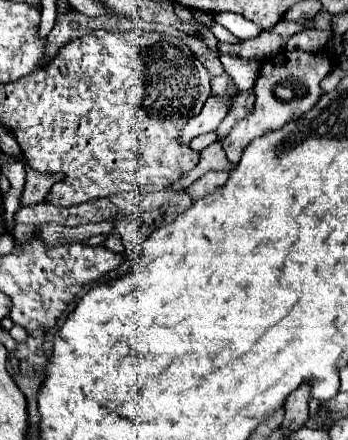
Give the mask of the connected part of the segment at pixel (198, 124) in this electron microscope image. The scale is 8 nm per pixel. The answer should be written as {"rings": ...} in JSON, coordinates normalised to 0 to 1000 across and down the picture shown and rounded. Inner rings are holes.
{"rings":[[[592,230],[580,252],[557,266],[540,270],[540,280],[517,293],[517,325],[540,330],[557,311],[580,307],[580,302],[603,302],[603,298],[621,298],[621,289],[632,284],[632,275],[649,266],[649,243],[626,243],[626,234],[603,234]]]}

